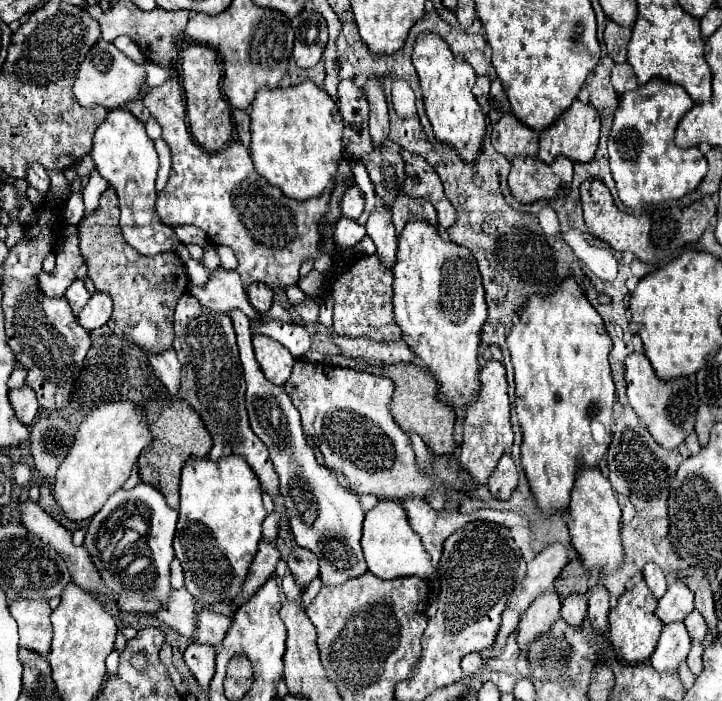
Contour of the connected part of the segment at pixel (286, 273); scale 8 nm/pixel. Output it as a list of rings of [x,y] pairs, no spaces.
[[[168,80],[158,88],[152,88],[148,94],[142,98],[144,106],[150,110],[150,114],[158,120],[162,126],[162,138],[172,150],[172,170],[170,178],[164,186],[164,190],[158,194],[156,202],[156,212],[160,220],[172,228],[184,226],[184,224],[194,224],[202,228],[208,238],[214,244],[224,244],[230,246],[238,258],[238,268],[236,272],[242,278],[242,284],[248,288],[254,282],[268,284],[272,288],[286,288],[290,284],[298,282],[298,270],[304,260],[313,258],[315,260],[314,269],[320,273],[328,274],[334,265],[332,258],[320,250],[320,232],[318,232],[318,220],[326,212],[328,206],[328,196],[330,192],[324,192],[324,196],[312,198],[312,200],[292,200],[284,196],[276,186],[270,186],[260,174],[254,170],[250,152],[240,144],[240,142],[230,142],[226,148],[220,152],[206,152],[200,148],[186,126],[186,106],[182,98],[182,90],[178,80]]]

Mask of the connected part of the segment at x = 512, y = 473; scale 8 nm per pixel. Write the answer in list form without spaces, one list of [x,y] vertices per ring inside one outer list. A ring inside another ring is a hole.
[[[504,454],[496,466],[496,470],[492,472],[490,480],[488,480],[488,488],[490,492],[498,498],[498,500],[508,500],[510,494],[514,492],[518,484],[518,470],[516,464],[512,460],[510,454]]]

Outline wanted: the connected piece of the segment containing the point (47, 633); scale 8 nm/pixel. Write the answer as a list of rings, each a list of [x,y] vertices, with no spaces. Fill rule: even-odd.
[[[14,600],[10,614],[18,622],[20,648],[48,656],[52,642],[52,608],[48,600]]]

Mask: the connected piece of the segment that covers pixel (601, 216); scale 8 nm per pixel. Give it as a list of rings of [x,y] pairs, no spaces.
[[[588,178],[586,182],[582,182],[580,184],[580,200],[582,200],[582,210],[584,210],[584,222],[586,222],[586,228],[590,234],[608,242],[618,252],[632,252],[642,262],[654,260],[654,246],[650,242],[650,216],[648,214],[634,216],[634,214],[618,210],[612,200],[610,190],[600,180]]]

